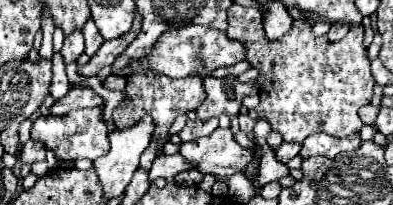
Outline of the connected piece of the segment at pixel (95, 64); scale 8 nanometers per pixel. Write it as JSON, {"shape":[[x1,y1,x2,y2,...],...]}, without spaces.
{"shape":[[137,18,133,20,133,30,129,30,129,34,125,34,125,38,115,38,115,40,107,40,103,42,103,46,95,52,95,56,89,60,89,64,85,64,83,68,79,68,79,74,83,76,93,76,97,74,103,66,111,66,113,60,117,58,117,54,121,54,121,50,125,50,125,46,129,46,129,42,133,42,133,34,137,32]]}

